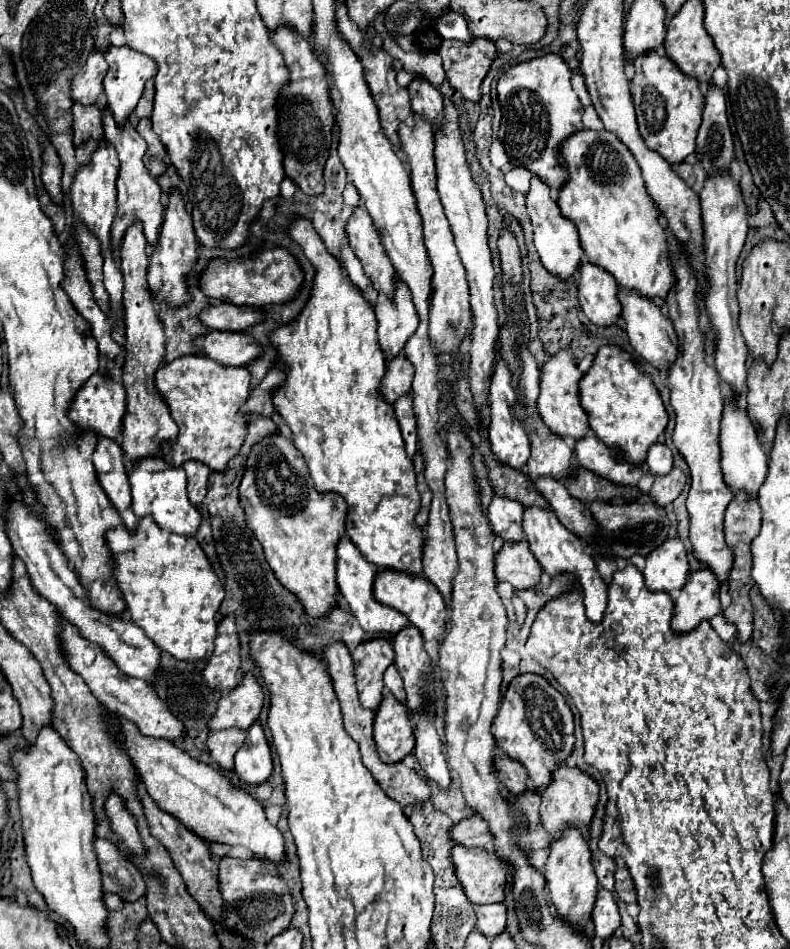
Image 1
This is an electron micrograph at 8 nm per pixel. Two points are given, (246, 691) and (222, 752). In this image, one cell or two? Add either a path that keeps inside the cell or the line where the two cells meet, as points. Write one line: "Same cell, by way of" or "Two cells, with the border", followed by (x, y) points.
Two cells, with the border (210, 732), (234, 728), (247, 731)

